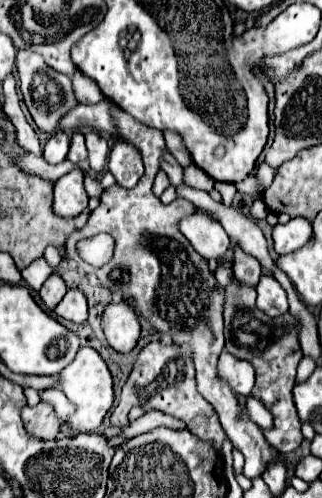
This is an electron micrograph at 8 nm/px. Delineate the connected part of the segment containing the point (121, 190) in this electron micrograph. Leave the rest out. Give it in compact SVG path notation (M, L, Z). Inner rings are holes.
M113 109L113 117L121 139L133 143L141 151L145 173L133 189L113 185L103 191L101 203L95 211L91 211L87 225L79 231L73 231L71 237L67 239L65 243L67 257L73 259L77 267L83 269L85 273L95 273L103 287L111 291L121 291L123 299L133 301L137 313L145 317L161 335L169 335L177 345L191 347L193 363L197 371L197 389L217 411L219 421L227 437L231 439L233 447L243 453L245 457L243 475L255 479L271 463L283 463L289 469L291 465L279 455L275 447L267 443L263 431L247 419L245 411L239 409L237 397L229 389L229 385L225 385L225 381L217 377L217 359L225 347L225 339L223 339L225 289L221 287L219 291L217 279L209 271L207 259L201 257L177 229L177 221L189 213L195 213L195 207L185 199L175 199L173 203L163 205L151 191L153 179L159 171L159 157L167 149L163 141L163 133L135 121L123 109ZM97 233L109 233L115 239L115 255L101 269L85 265L85 261L81 261L75 249L75 243L79 239Z

